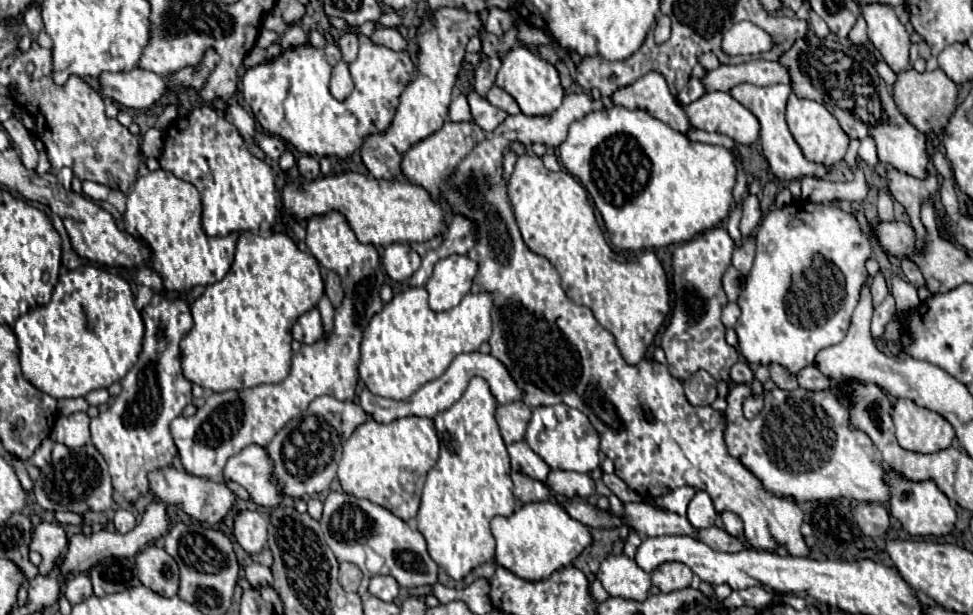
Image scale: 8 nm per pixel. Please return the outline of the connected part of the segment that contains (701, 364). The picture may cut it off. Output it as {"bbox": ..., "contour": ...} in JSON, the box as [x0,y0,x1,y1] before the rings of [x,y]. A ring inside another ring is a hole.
{"bbox":[660,228,738,380],"contour":[[[712,228],[712,230],[706,230],[704,234],[700,234],[698,238],[680,244],[672,254],[674,308],[672,308],[670,322],[662,332],[660,346],[666,352],[666,364],[668,364],[670,374],[678,380],[686,380],[700,368],[710,372],[716,380],[728,380],[728,372],[730,372],[732,364],[738,362],[736,348],[724,340],[726,326],[721,321],[722,308],[728,304],[728,298],[722,288],[722,276],[724,276],[726,268],[730,266],[732,252],[734,252],[734,242],[730,240],[730,234],[726,232],[726,228]]]}

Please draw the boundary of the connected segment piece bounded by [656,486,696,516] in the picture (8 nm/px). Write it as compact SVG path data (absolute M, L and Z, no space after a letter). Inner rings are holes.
M682 486L682 488L666 494L666 496L656 498L656 504L658 504L660 508L666 508L666 510L670 510L670 512L678 512L678 514L682 516L682 514L686 514L688 502L692 500L694 494L696 494L696 488L692 488L692 486Z

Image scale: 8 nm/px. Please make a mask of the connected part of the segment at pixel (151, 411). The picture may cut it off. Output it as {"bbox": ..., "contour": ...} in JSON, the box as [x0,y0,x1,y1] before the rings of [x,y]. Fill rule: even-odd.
{"bbox":[90,294,192,502],"contour":[[[154,294],[142,310],[142,320],[144,342],[140,360],[120,380],[122,392],[116,396],[116,402],[90,422],[92,444],[108,464],[114,490],[128,502],[150,494],[148,472],[172,466],[178,452],[168,426],[192,402],[192,382],[184,378],[180,364],[180,342],[192,328],[190,308],[182,300]]]}

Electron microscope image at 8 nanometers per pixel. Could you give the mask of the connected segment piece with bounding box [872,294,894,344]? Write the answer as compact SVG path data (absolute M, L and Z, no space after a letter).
M888 294L886 300L874 310L874 318L872 318L872 338L876 340L876 344L882 344L884 328L892 320L892 316L894 316L894 298Z

